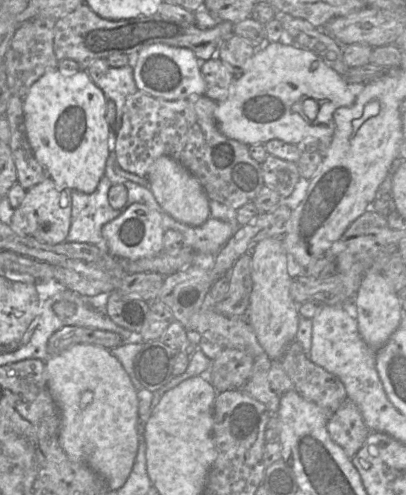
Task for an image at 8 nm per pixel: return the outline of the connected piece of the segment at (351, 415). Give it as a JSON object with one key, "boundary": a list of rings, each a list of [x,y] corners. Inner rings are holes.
{"boundary":[[[347,401],[328,420],[327,429],[331,439],[349,458],[364,445],[370,430],[366,426],[358,406]]]}

